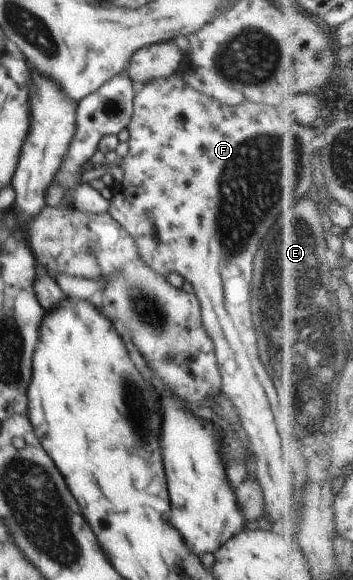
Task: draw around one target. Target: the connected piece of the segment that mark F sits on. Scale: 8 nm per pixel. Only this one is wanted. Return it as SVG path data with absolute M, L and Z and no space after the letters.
M174 75L169 78L160 78L150 80L147 84L137 87L133 99L134 113L127 127L129 131L129 150L122 158L121 168L124 169L124 179L122 179L122 191L114 194L110 200L108 213L134 238L137 243L142 261L150 266L158 275L168 276L169 273L178 273L190 285L192 285L194 294L199 299L201 307L201 320L206 328L207 334L211 337L215 345L215 354L217 357L219 372L221 375L221 389L224 395L230 398L230 401L239 411L239 419L245 433L252 441L254 451L266 451L268 455L280 455L278 449L272 449L276 445L268 443L286 443L286 431L280 431L274 421L274 409L278 405L276 399L277 389L270 372L262 363L259 347L257 345L257 333L253 322L253 313L251 310L252 282L253 282L253 261L256 252L259 250L262 239L270 231L276 217L285 214L286 210L294 210L296 206L309 194L319 192L320 182L320 163L318 160L318 150L322 141L315 125L307 126L298 121L281 119L274 106L268 104L258 104L257 102L244 102L235 106L229 106L218 100L199 92L191 85L188 85L183 79L176 78Z

